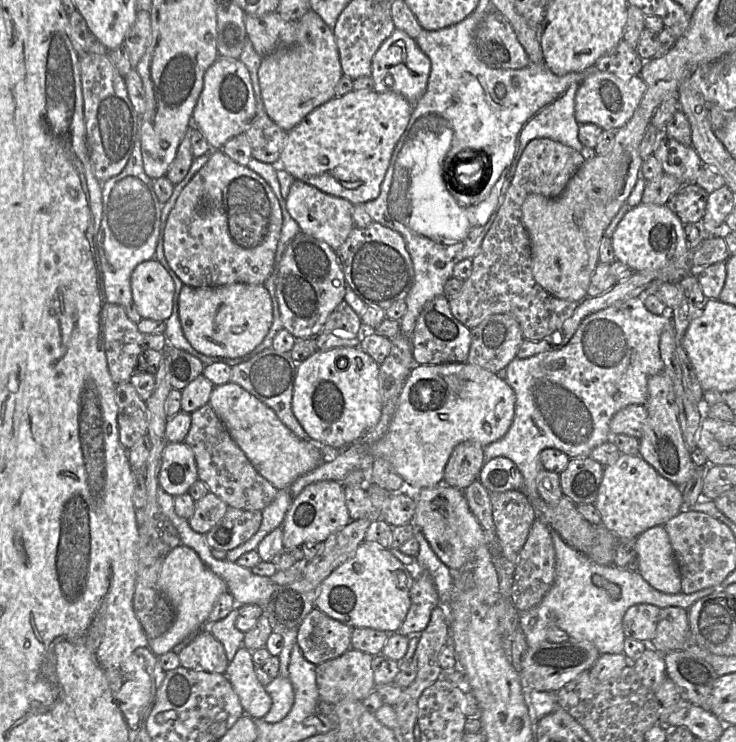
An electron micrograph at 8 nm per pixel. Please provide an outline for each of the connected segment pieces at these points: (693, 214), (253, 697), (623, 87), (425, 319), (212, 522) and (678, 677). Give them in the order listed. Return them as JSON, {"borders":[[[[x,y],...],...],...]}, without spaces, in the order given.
{"borders":[[[[685,184],[666,205],[684,225],[700,225],[705,214],[708,196],[709,194],[698,185]]],[[[241,646],[228,663],[225,675],[236,692],[244,713],[249,717],[263,718],[271,708],[272,700],[257,679],[252,652]]],[[[597,71],[588,76],[576,92],[576,121],[580,125],[595,124],[603,130],[618,130],[632,118],[645,92],[646,84],[640,75],[618,77],[615,74]]],[[[438,295],[424,305],[411,337],[415,365],[467,362],[470,345],[471,330],[452,315],[447,296]]],[[[212,492],[195,502],[195,512],[189,519],[191,528],[201,534],[208,533],[225,515],[228,505]]],[[[683,650],[662,655],[666,675],[675,684],[681,699],[711,712],[713,685],[720,677],[711,665]]]]}

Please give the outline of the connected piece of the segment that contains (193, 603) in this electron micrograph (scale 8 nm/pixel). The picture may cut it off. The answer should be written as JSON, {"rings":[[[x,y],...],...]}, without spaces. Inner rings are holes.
{"rings":[[[183,544],[174,548],[163,561],[158,589],[169,601],[174,611],[174,621],[170,629],[157,638],[149,638],[150,649],[156,656],[172,651],[196,629],[204,629],[209,614],[218,597],[227,591],[225,581],[209,569],[192,548]]]}

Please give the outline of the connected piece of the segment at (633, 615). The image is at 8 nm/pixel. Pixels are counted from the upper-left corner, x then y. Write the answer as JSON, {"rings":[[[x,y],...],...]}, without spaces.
{"rings":[[[651,604],[630,607],[623,618],[623,631],[627,638],[650,641],[656,631],[660,608]]]}

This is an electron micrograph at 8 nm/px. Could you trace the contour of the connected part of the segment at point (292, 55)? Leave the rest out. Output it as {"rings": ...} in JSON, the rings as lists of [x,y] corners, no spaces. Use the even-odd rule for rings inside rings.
{"rings":[[[310,9],[298,21],[295,42],[262,58],[258,80],[265,110],[289,132],[314,109],[336,97],[335,89],[343,75],[333,30]]]}

